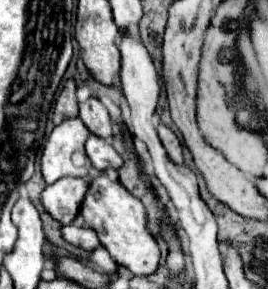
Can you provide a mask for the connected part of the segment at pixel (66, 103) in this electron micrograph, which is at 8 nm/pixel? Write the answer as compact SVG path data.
M70 77L64 87L62 93L56 99L54 105L54 123L58 125L64 119L72 119L78 117L78 101L76 101L76 81Z

